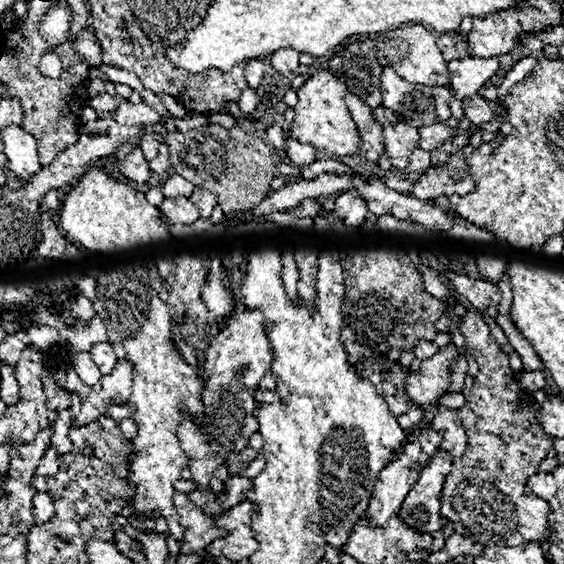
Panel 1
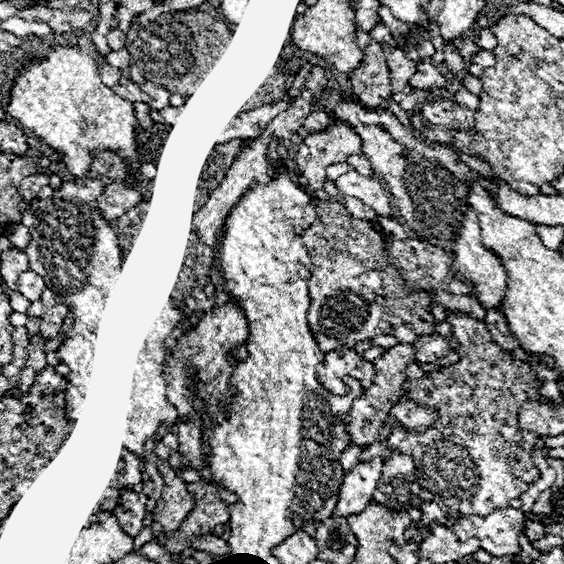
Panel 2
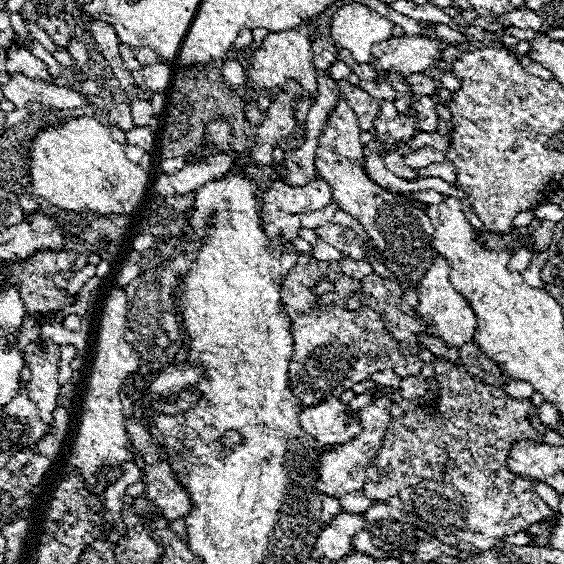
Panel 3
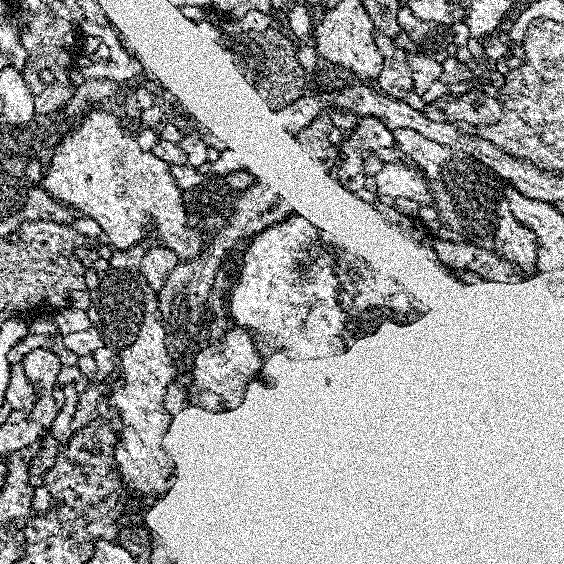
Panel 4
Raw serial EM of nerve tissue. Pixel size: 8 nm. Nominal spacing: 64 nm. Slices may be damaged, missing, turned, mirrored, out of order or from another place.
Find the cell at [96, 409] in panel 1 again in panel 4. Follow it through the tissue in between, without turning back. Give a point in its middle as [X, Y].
[87, 410]

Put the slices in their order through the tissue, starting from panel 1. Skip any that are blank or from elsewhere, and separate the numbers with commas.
1, 4, 2, 3

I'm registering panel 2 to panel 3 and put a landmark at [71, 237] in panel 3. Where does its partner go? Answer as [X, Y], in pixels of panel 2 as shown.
[29, 150]

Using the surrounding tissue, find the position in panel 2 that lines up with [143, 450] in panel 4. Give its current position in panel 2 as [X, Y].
[136, 414]

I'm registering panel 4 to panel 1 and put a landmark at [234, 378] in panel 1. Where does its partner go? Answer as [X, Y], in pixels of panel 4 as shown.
[226, 382]

